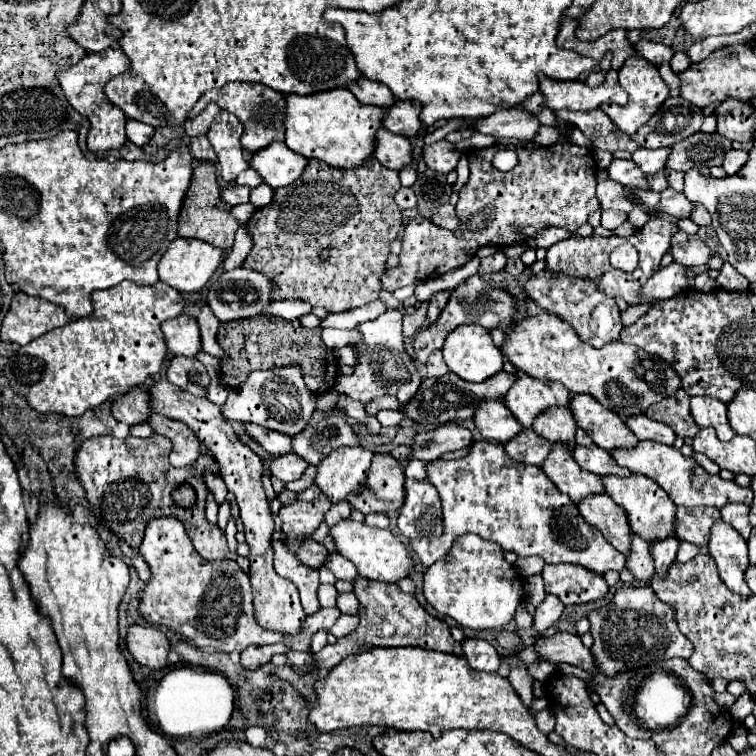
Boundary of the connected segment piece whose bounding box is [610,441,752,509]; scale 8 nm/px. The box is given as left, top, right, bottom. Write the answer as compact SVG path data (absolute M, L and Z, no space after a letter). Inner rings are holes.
M640 441L634 449L616 449L610 455L616 459L620 467L626 467L632 473L640 473L654 479L678 507L708 505L722 509L728 503L752 505L752 489L744 489L734 481L724 481L720 475L706 473L694 459L686 459L676 447L668 447L656 441Z

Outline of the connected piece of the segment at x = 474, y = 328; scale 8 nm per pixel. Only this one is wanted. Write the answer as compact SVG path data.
M460 325L454 329L444 347L444 361L452 373L464 381L486 381L502 371L504 355L492 343L492 337L480 325Z

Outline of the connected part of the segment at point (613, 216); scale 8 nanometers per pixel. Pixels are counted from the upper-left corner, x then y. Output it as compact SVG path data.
M610 209L602 211L602 227L606 227L606 229L616 229L616 227L620 227L626 219L628 219L626 213L610 211Z

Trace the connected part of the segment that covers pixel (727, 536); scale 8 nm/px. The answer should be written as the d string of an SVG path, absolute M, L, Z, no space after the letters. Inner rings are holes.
M720 521L712 525L708 551L712 559L718 565L720 579L726 583L726 587L738 595L752 595L748 589L748 583L744 581L744 569L748 569L748 547L746 541L732 529L732 525Z

